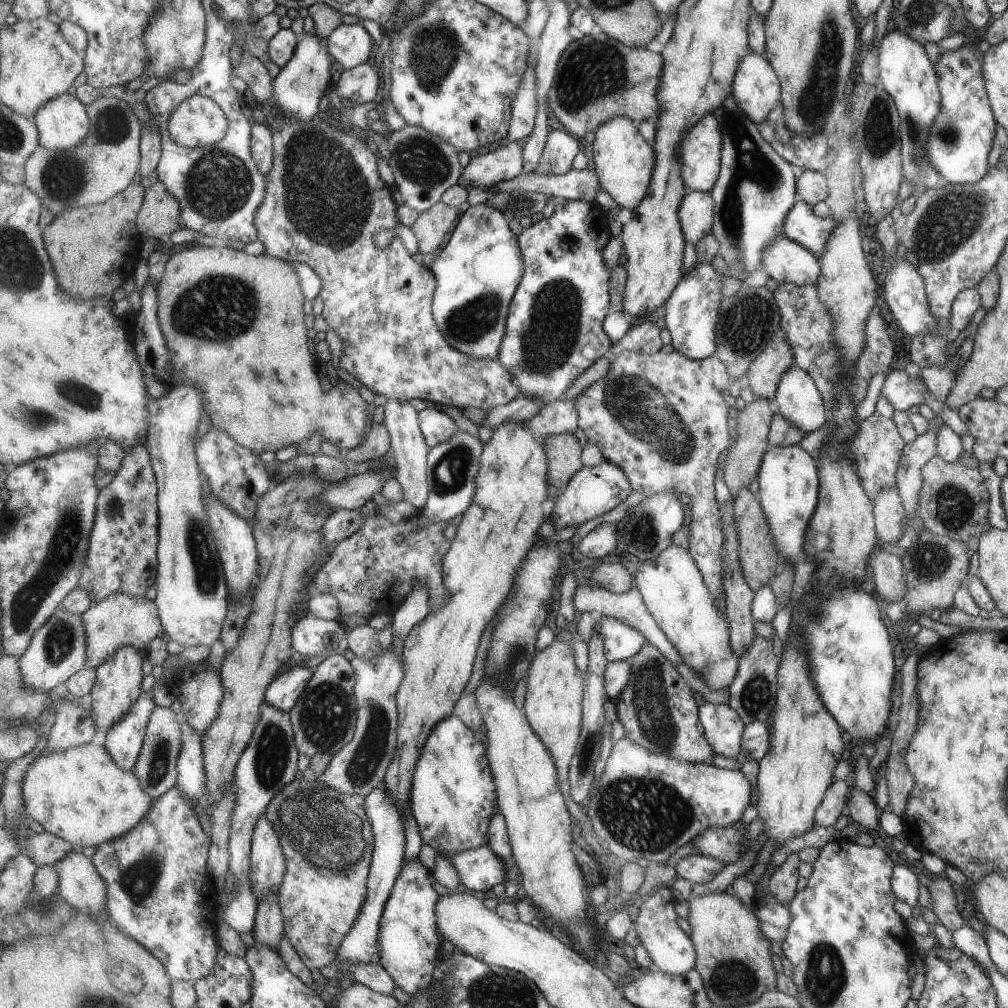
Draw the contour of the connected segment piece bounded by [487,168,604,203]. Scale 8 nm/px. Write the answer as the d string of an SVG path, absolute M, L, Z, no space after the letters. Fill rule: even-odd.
M571 169L564 175L540 175L524 173L508 181L501 181L495 188L487 189L490 195L501 191L543 193L547 196L563 197L569 200L595 202L599 190L604 189L595 170Z

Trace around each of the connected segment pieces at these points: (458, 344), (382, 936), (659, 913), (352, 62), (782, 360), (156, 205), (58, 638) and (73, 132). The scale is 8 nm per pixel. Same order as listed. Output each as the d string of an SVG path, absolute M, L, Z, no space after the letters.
M487 202L469 206L445 248L437 253L437 258L429 265L438 286L432 306L437 324L449 344L478 359L499 359L512 300L525 272L524 254L520 249L518 236L513 234L509 226L509 218Z
M414 858L402 868L391 896L387 901L383 916L380 920L379 944L380 962L386 971L394 978L396 986L403 989L410 996L427 989L436 976L441 960L440 948L444 945L440 934L438 912L436 906L441 898L433 888L433 871L421 864L421 860Z
M671 887L658 888L642 904L635 921L635 930L641 943L653 960L654 968L672 975L682 975L696 968L697 951L692 936L679 926Z
M361 23L339 25L326 41L333 60L343 69L352 69L364 62L371 61L373 38Z
M777 329L759 358L751 363L744 377L744 384L749 386L758 398L761 397L773 403L780 376L793 365L792 358L792 348L784 332Z
M158 180L146 189L144 206L136 223L143 238L151 236L164 241L175 230L183 228L180 216L179 200L167 190L163 181Z
M59 608L55 614L45 623L39 631L33 635L32 643L29 645L28 651L20 658L20 665L22 666L24 683L37 691L53 690L58 684L66 683L71 676L75 675L84 668L87 662L86 655L87 648L87 631L81 615L66 611Z
M67 93L45 103L34 120L40 132L40 145L50 151L73 151L92 130L88 105Z

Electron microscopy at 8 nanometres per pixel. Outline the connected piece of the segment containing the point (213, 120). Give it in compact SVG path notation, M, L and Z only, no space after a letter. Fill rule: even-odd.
M203 95L185 99L169 119L170 133L184 147L204 147L221 142L230 122L220 104Z

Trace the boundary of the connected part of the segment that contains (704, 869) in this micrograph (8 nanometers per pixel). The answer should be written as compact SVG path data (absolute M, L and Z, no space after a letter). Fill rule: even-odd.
M689 855L678 862L678 876L691 884L705 884L719 876L724 864L710 856Z

